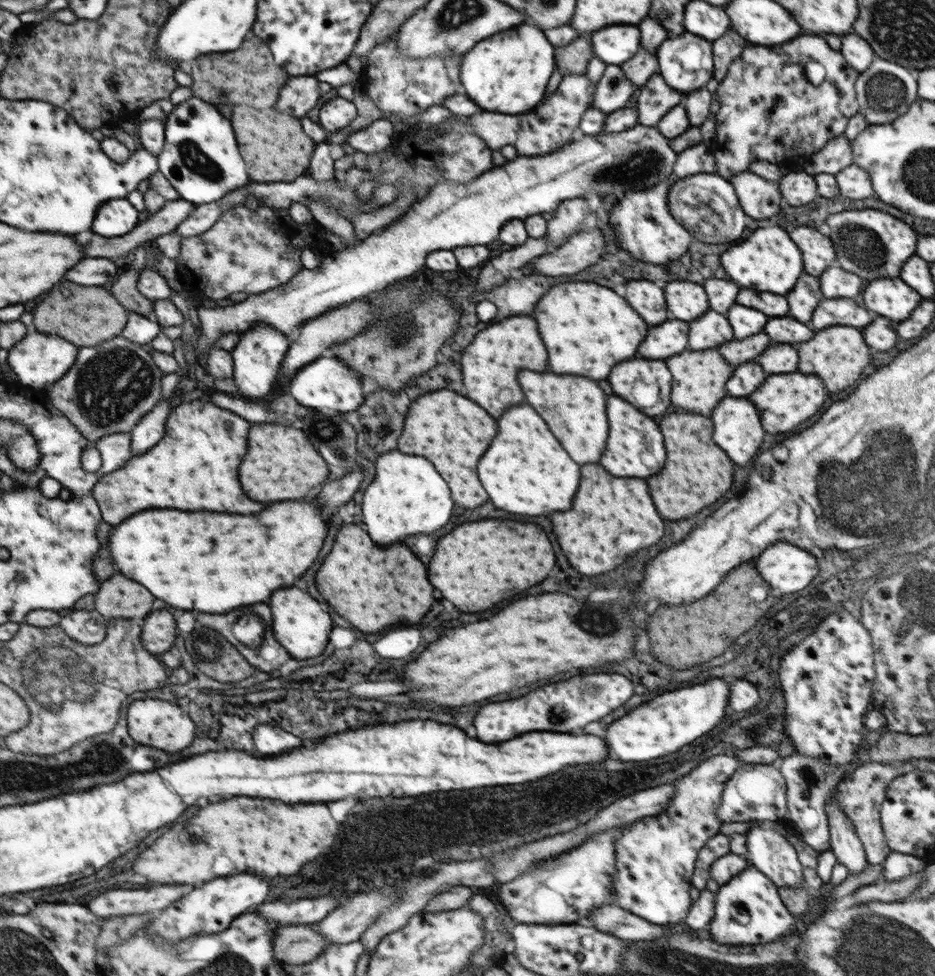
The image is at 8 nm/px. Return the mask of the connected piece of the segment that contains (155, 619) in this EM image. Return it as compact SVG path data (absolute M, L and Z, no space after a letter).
M158 610L146 618L146 632L142 632L142 640L146 640L146 648L154 655L168 652L176 640L176 624L170 612Z

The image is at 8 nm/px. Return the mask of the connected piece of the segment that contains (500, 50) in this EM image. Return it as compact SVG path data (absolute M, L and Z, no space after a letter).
M522 23L478 42L470 52L465 52L460 80L464 93L481 111L521 115L530 112L544 98L546 84L556 66L556 48L546 40L544 32L532 23Z

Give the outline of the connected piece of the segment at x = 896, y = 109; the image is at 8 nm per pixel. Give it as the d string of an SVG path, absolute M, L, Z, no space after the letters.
M875 56L855 82L859 112L868 124L886 124L902 116L919 97L916 74L909 68Z

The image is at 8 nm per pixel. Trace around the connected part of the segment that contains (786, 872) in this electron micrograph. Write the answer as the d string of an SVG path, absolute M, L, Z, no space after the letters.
M770 824L750 827L747 836L749 862L765 874L777 887L798 887L803 884L803 866L796 849Z

